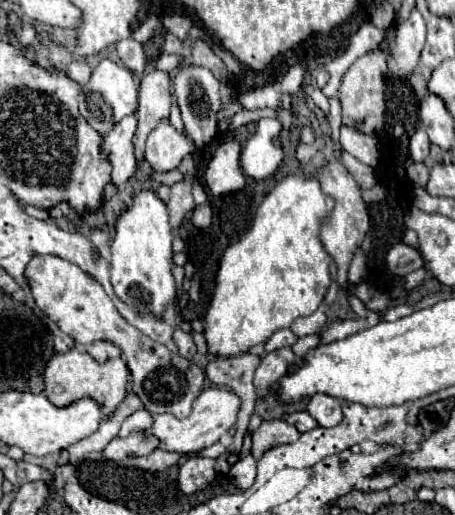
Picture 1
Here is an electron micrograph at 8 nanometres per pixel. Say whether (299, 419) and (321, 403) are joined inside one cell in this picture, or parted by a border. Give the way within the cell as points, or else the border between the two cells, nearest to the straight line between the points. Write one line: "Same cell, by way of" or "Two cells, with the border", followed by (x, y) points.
Two cells, with the border (306, 411), (319, 425)

